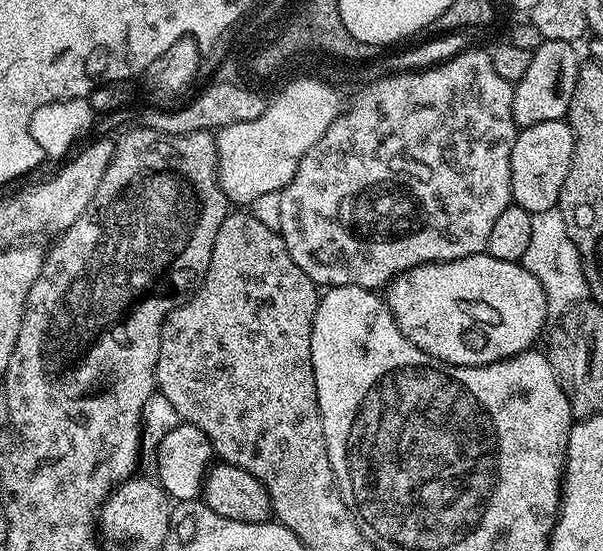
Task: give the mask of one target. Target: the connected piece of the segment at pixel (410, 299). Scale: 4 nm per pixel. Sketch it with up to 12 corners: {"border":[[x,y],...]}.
{"border":[[486,251],[397,273],[402,335],[451,365],[537,344],[538,279]]}

